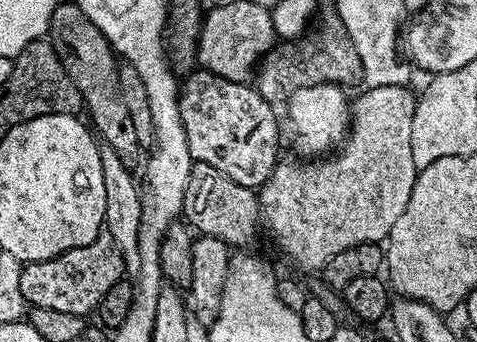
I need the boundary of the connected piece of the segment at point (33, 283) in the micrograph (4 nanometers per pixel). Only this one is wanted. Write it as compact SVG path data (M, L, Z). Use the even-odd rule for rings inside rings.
M109 233L98 236L96 241L92 241L83 247L68 249L51 259L45 259L39 263L27 263L20 270L20 293L26 298L30 307L43 307L44 309L57 309L60 313L76 313L86 317L88 313L97 312L100 301L112 285L123 282L124 268L121 251Z

